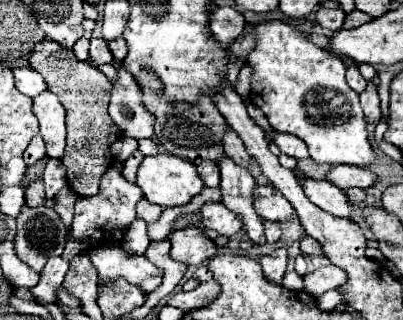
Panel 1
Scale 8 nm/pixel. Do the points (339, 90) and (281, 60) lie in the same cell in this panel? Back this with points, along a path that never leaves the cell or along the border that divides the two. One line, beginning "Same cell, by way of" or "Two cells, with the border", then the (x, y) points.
Same cell, by way of (311, 78)

